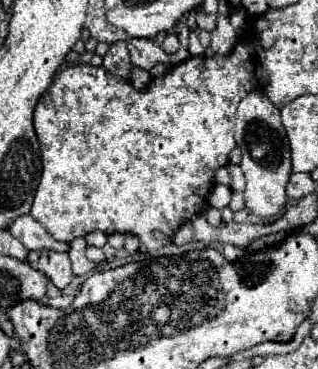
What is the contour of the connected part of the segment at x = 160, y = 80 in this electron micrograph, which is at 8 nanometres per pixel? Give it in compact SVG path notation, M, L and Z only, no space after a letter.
M238 36L238 42L228 54L214 54L214 56L190 56L184 62L174 64L168 72L162 76L156 76L146 88L138 90L128 80L120 80L118 76L112 76L104 66L92 66L92 64L70 64L62 68L46 94L40 96L36 108L34 108L34 130L38 140L42 142L42 174L40 182L34 194L30 216L38 220L56 240L72 242L74 238L86 236L90 232L104 232L104 234L134 234L140 238L140 252L156 250L160 244L154 242L154 234L164 234L170 242L176 234L176 230L184 222L192 222L204 208L208 206L208 194L214 186L214 174L218 168L230 164L230 152L236 148L234 140L234 118L236 118L236 106L248 92L262 90L266 80L262 80L262 66L256 56L256 36Z

